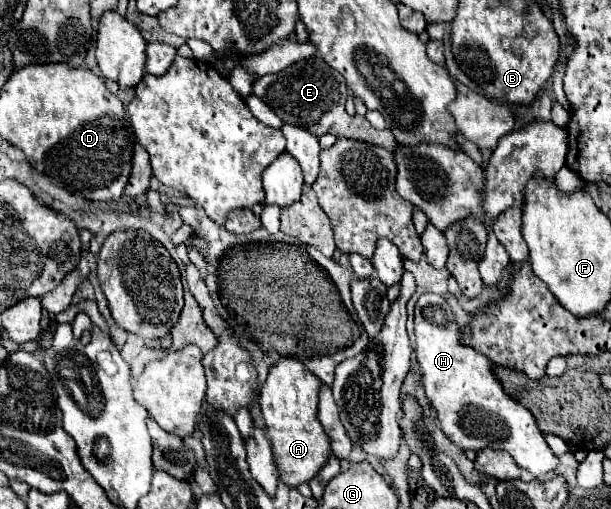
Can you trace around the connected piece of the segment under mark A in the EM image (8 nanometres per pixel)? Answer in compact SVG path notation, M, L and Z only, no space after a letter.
M291 356L279 358L271 368L269 376L261 386L261 414L265 420L267 434L273 444L275 462L279 466L281 480L295 488L301 482L307 482L321 470L321 466L331 456L331 438L327 436L325 428L321 426L317 418L317 406L319 406L319 392L323 382L309 372L301 360L295 360Z

